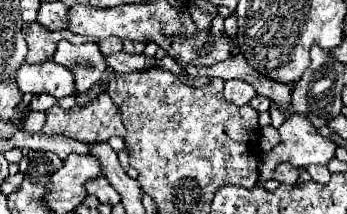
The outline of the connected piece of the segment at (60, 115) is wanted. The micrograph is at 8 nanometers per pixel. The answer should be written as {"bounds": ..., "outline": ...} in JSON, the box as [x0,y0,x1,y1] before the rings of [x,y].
{"bounds":[42,92,124,144],"outline":[[[104,92],[100,94],[94,102],[86,104],[86,106],[74,106],[70,110],[64,110],[60,106],[52,106],[50,110],[46,110],[46,124],[42,128],[44,134],[54,136],[68,136],[86,144],[96,144],[96,142],[106,142],[110,136],[124,136],[124,124],[120,120],[120,112],[118,106],[112,102],[112,98]]]}

